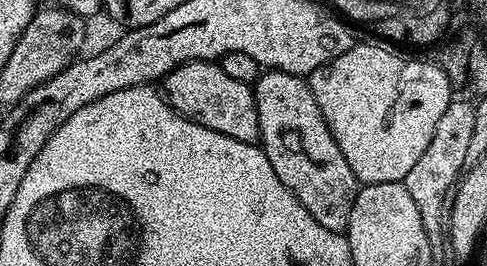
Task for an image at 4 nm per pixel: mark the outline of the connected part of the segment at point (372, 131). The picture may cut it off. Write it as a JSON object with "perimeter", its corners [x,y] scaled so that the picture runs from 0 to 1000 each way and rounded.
{"perimeter":[[[725,158],[710,199],[686,214],[686,229],[645,259],[630,286],[645,380],[653,380],[653,410],[661,410],[661,440],[669,440],[686,530],[694,530],[694,560],[702,560],[702,590],[710,590],[733,677],[747,695],[823,684],[858,590],[867,590],[875,545],[883,545],[883,515],[891,515],[891,485],[908,425],[916,425],[916,395],[924,395],[932,368],[932,316],[893,229],[869,237],[862,222],[836,222],[813,195],[819,188],[770,158]]]}

